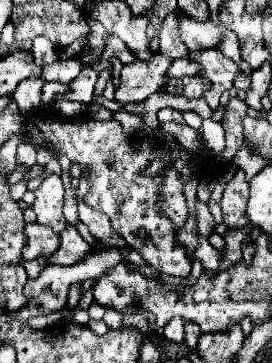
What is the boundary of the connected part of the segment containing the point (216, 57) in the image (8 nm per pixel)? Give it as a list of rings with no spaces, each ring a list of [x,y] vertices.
[[[217,48],[203,50],[203,52],[197,52],[197,54],[189,54],[189,58],[201,64],[201,68],[203,68],[201,76],[207,78],[213,84],[213,88],[203,98],[209,104],[211,110],[217,110],[221,94],[231,90],[235,78],[241,74],[239,66],[231,58],[223,56]]]

